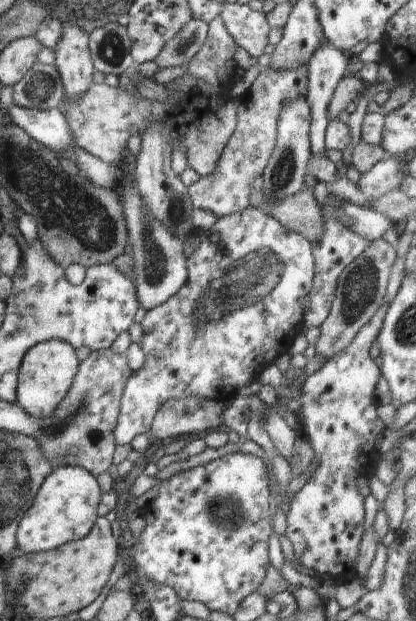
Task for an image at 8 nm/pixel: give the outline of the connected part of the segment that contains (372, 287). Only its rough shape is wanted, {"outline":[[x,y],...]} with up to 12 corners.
{"outline":[[373,240],[342,272],[316,355],[352,343],[384,302],[396,246]]}

